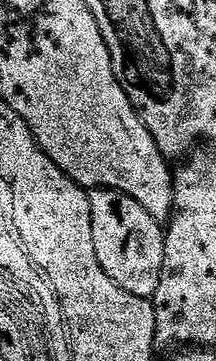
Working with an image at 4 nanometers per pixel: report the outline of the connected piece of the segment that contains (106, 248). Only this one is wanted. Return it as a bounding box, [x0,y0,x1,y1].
[89,189,165,299]

